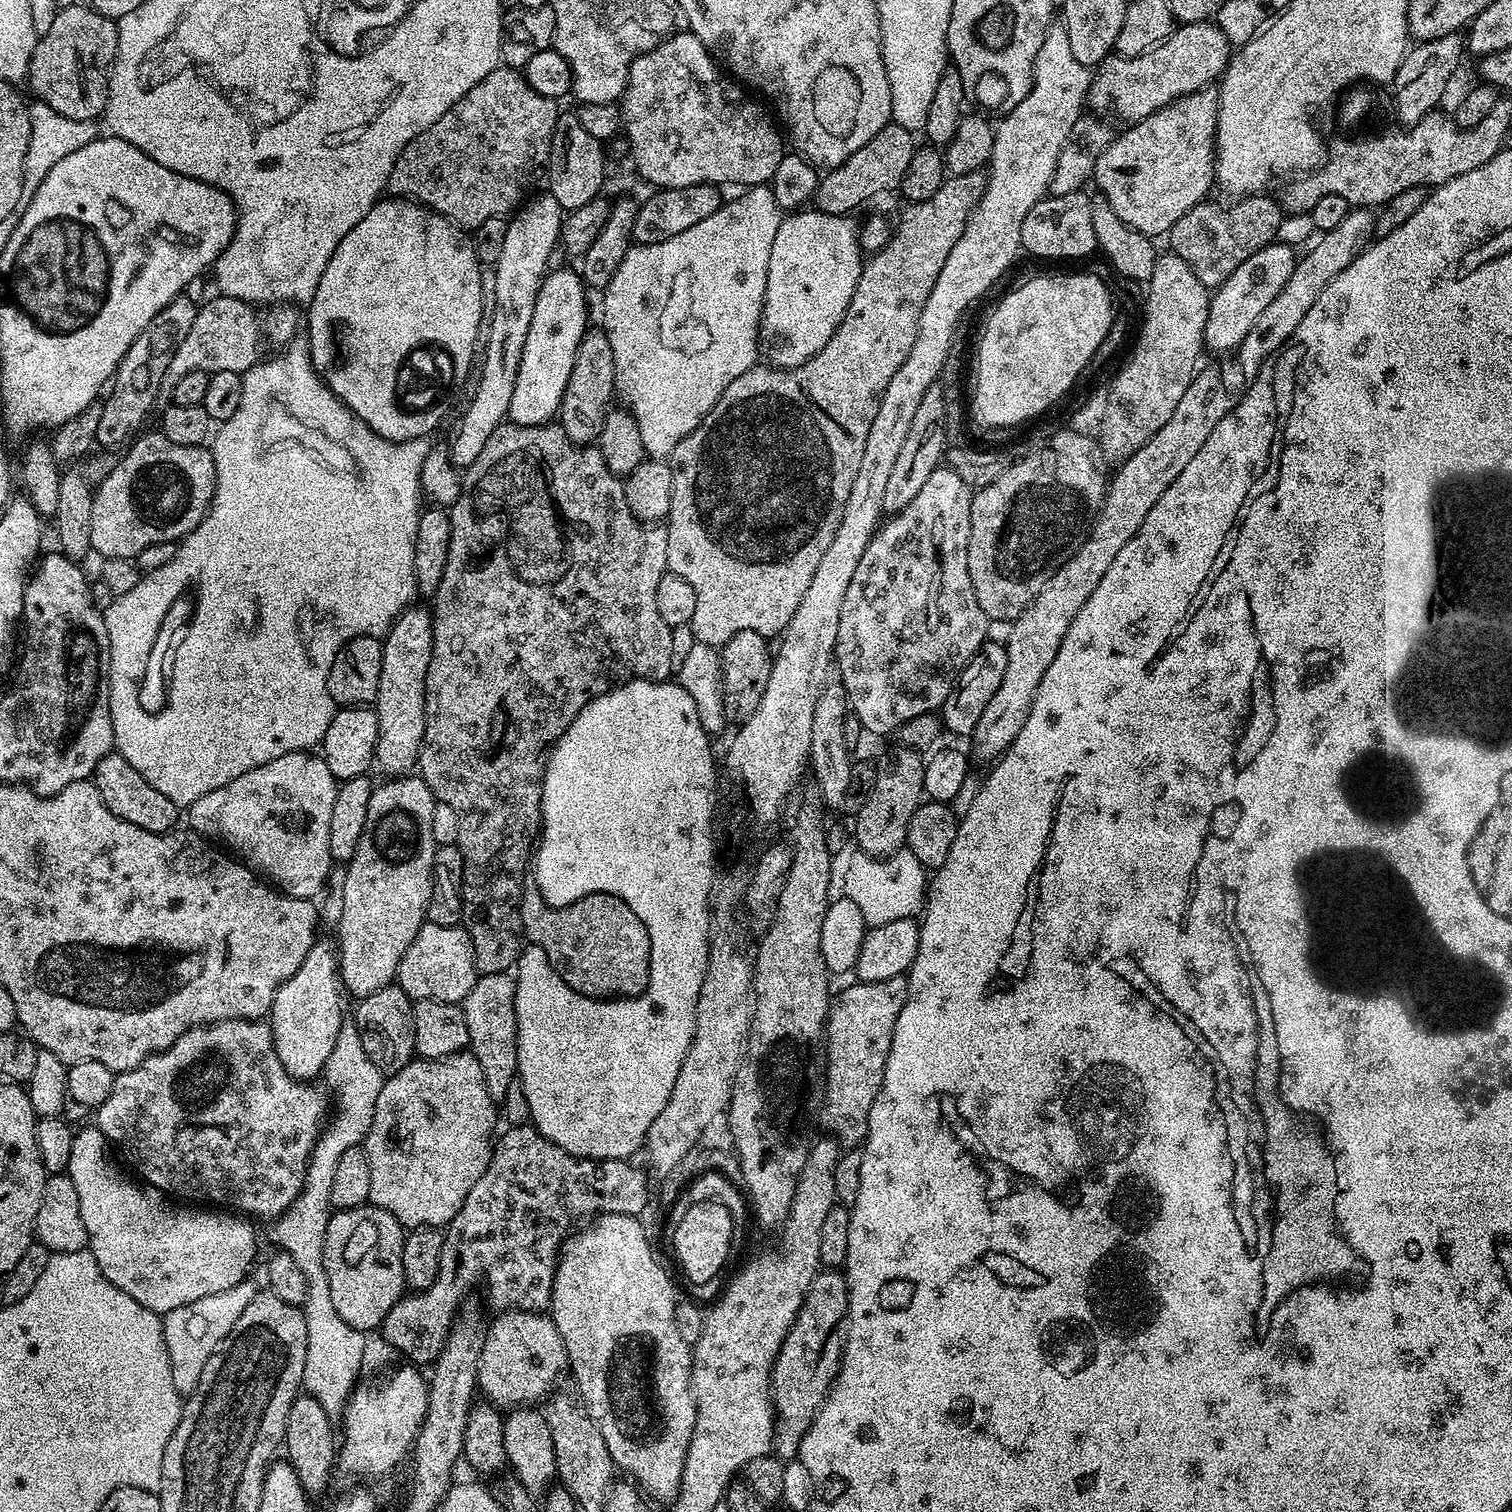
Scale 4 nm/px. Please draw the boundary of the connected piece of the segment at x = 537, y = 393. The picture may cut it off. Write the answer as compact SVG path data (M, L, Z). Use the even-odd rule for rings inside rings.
M552 270L545 275L516 367L516 385L508 403L511 423L522 426L546 424L559 413L566 382L570 382L570 370L574 370L574 354L578 354L578 346L590 327L587 294L579 271Z

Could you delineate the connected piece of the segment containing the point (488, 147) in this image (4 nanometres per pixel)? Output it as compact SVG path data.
M507 66L495 68L470 94L460 99L454 114L438 118L430 130L418 134L418 138L411 140L406 150L398 154L387 191L393 197L422 204L465 230L475 230L495 216L507 217L515 213L533 191L536 175L545 171L552 149L552 132L558 123L556 107L557 101L538 94L538 90L528 85L523 71Z

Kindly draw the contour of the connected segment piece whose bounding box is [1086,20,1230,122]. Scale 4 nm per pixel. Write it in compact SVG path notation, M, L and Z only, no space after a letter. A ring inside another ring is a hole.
M1203 20L1180 24L1162 43L1140 56L1107 56L1095 69L1086 104L1101 118L1117 116L1128 120L1124 122L1135 122L1178 98L1215 85L1228 69L1229 59L1228 39L1216 23Z

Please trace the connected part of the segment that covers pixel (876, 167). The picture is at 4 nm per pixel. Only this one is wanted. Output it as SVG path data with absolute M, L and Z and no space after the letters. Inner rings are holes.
M890 122L878 134L874 134L870 142L859 147L846 162L829 169L821 177L814 197L817 211L835 216L849 215L866 200L884 192L897 191L913 158L916 149L914 140L913 133Z

